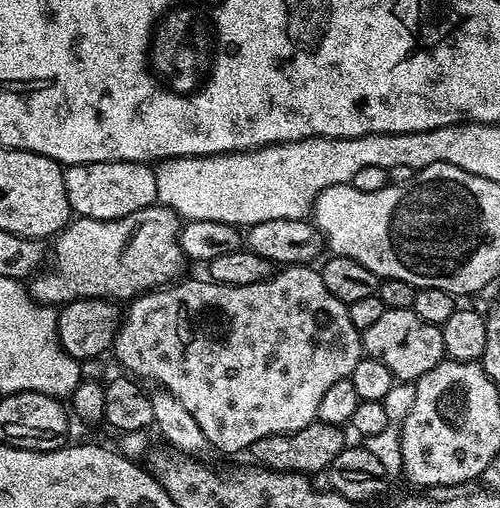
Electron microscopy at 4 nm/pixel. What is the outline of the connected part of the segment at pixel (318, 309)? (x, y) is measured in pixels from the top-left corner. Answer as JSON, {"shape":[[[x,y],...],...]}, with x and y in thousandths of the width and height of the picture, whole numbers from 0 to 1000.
{"shape":[[[576,522],[558,528],[554,533],[542,535],[538,545],[530,545],[520,557],[496,557],[494,561],[436,561],[432,555],[418,549],[406,553],[372,553],[374,549],[358,551],[354,557],[342,557],[320,569],[302,569],[300,575],[282,579],[258,594],[256,606],[250,610],[248,630],[238,638],[236,656],[228,661],[228,677],[224,681],[224,697],[246,719],[254,736],[266,738],[270,744],[286,746],[284,742],[302,742],[310,752],[310,760],[322,762],[338,770],[360,793],[368,793],[368,803],[384,815],[384,825],[392,825],[392,833],[400,833],[400,848],[408,848],[408,856],[416,856],[422,878],[430,886],[438,884],[444,892],[476,892],[498,886],[504,872],[512,872],[512,864],[528,864],[536,856],[560,856],[562,852],[582,852],[584,848],[600,848],[600,841],[616,841],[628,829],[636,827],[636,803],[640,801],[640,785],[648,785],[648,776],[656,772],[656,762],[664,762],[664,754],[680,754],[694,748],[704,730],[704,722],[712,722],[712,715],[720,715],[720,707],[728,701],[724,685],[724,657],[712,644],[704,644],[704,628],[696,602],[680,589],[672,589],[672,581],[664,581],[664,573],[656,573],[656,565],[648,565],[648,549],[642,535],[634,528],[620,522]]]}

